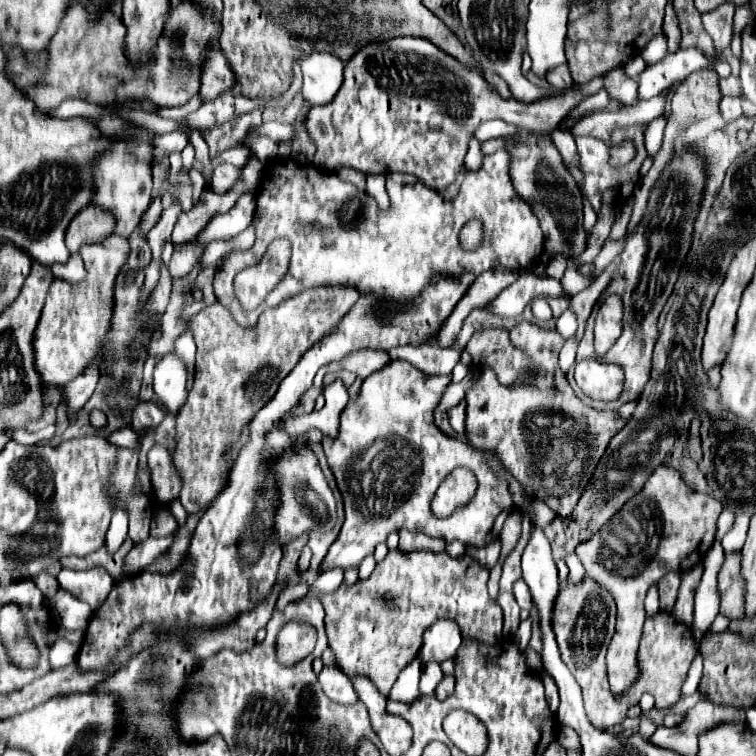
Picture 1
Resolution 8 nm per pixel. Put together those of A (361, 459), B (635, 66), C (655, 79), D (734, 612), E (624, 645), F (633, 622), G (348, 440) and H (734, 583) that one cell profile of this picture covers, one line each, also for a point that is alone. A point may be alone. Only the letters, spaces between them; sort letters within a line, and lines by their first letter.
A G
B
C
D H
E F

